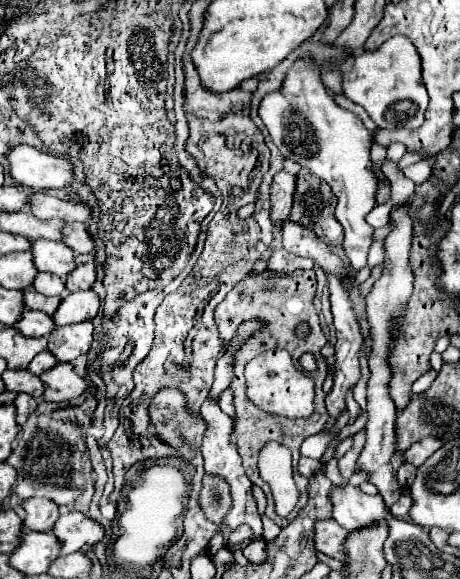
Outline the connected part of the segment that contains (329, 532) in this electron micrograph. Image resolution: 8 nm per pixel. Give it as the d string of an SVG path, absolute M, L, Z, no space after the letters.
M333 519L317 521L315 523L315 549L345 563L345 555L341 555L341 541L345 539L345 535L349 535L349 531L345 531L345 527L341 527L337 521Z

